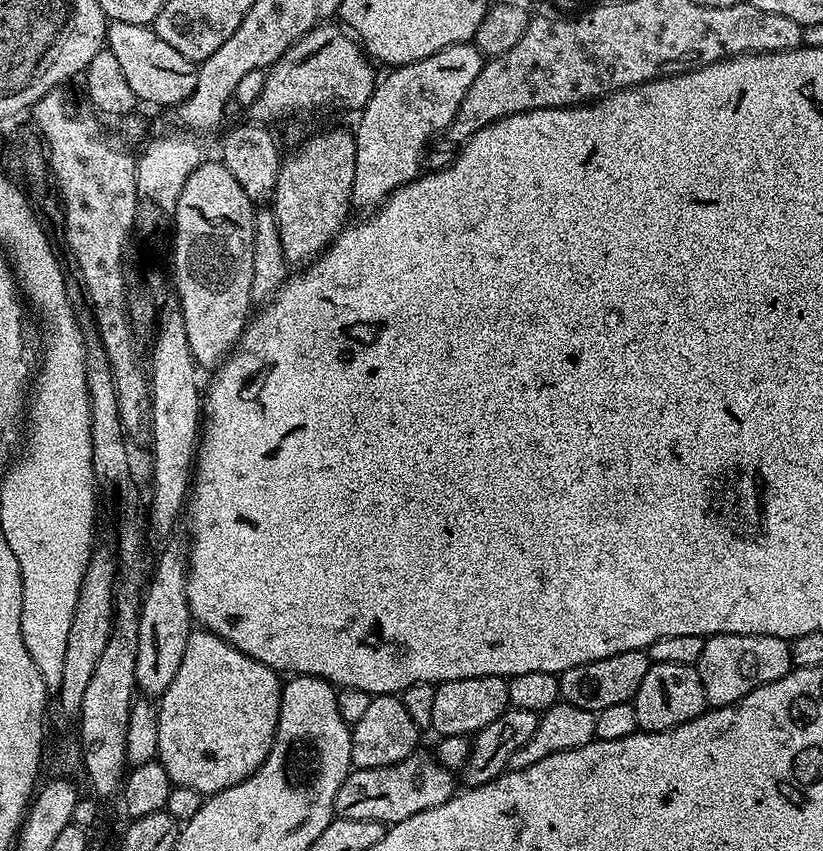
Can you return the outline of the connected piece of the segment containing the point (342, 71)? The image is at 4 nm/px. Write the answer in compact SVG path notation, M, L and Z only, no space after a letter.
M339 23L318 24L291 44L286 54L267 69L262 94L250 105L251 121L268 126L271 120L284 120L287 116L328 108L331 104L336 108L363 110L378 83L378 75L372 67L373 61L363 47Z

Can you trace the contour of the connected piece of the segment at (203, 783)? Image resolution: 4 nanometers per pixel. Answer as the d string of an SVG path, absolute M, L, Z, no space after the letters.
M193 630L188 635L186 642L186 654L182 654L182 666L178 666L178 674L174 674L174 682L170 682L168 689L158 700L158 759L166 770L166 774L175 786L188 786L190 790L198 790L204 797L210 797L215 792L226 790L246 778L250 778L262 766L262 762L268 757L268 751L272 745L272 739L278 726L280 717L280 689L281 677L270 666L242 654L233 644L228 644L221 636L216 636L210 630Z

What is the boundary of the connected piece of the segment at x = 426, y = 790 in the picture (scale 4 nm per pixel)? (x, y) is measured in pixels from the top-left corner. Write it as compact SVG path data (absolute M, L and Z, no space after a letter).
M417 750L397 764L357 768L349 772L342 786L338 786L338 794L334 794L332 811L339 818L378 820L385 826L391 826L414 814L422 814L422 810L442 806L442 802L457 791L458 784L455 783L454 772L440 764L435 755L427 756L423 750Z

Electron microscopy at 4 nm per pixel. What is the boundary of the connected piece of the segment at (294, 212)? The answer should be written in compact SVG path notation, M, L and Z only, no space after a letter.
M332 128L310 137L301 148L281 159L270 207L276 215L284 258L289 265L311 264L345 227L354 186L355 157L355 135L349 129L347 132L344 128Z

